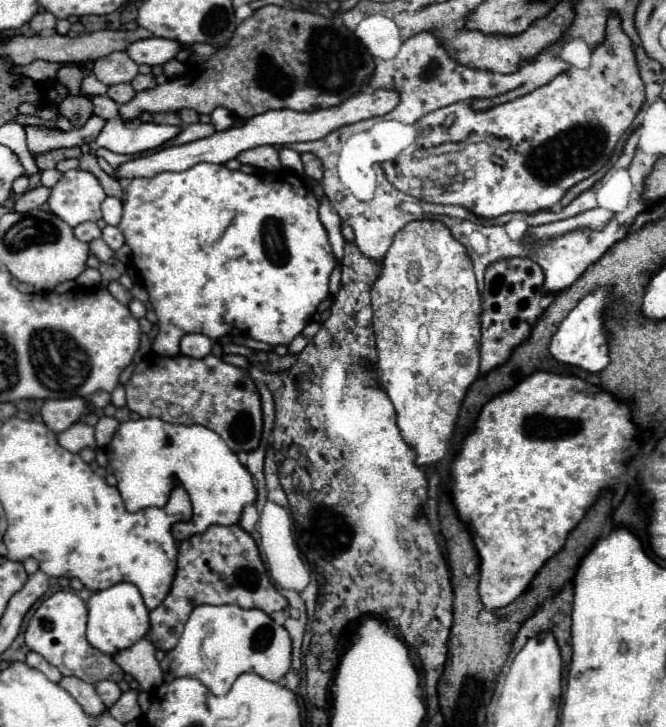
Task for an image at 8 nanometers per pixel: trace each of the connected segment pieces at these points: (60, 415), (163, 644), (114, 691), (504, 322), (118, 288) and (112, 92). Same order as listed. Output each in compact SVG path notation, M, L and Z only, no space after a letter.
M84 398L46 400L42 406L42 420L52 432L64 432L84 414L88 414L88 404Z
M238 524L210 526L204 534L196 534L180 542L178 570L172 582L172 590L164 602L150 612L148 638L154 642L154 646L164 652L172 650L190 612L200 604L238 604L240 608L258 608L266 614L284 610L288 606L288 600L270 582L254 538Z
M100 680L100 682L96 684L96 692L98 692L98 696L102 698L102 702L106 704L106 708L110 708L110 706L122 696L122 690L120 690L118 684L112 682L112 680Z
M510 258L498 260L486 270L486 290L482 294L482 340L480 340L480 370L486 374L492 368L506 362L510 352L522 344L536 320L544 312L544 292L542 292L544 274L538 264L530 258Z
M110 282L110 286L108 286L108 292L120 302L120 304L130 304L130 300L132 300L132 294L120 284L120 282Z
M116 84L108 88L108 96L118 104L126 104L136 96L136 90L130 84Z

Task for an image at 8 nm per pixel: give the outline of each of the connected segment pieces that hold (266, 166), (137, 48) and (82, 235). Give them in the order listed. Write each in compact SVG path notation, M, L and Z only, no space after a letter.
M258 146L252 150L244 150L238 160L242 164L250 164L262 170L278 170L280 160L278 160L278 150L274 146Z
M146 38L146 40L134 42L126 52L128 52L128 56L136 64L158 66L158 64L166 64L166 62L174 60L176 54L180 52L180 48L182 48L182 44L176 42L176 40L168 40L168 38Z
M84 222L84 224L80 224L80 226L74 228L74 234L76 234L76 238L80 238L82 242L92 242L92 240L100 238L102 230L98 228L96 222Z

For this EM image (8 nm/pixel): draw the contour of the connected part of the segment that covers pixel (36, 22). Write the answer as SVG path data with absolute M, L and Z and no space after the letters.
M38 12L32 20L30 20L30 28L34 32L42 32L42 30L52 30L56 26L56 18L48 12Z

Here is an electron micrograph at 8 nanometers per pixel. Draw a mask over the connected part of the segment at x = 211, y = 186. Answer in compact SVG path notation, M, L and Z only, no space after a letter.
M196 164L184 172L162 172L154 178L134 178L126 190L124 200L124 214L118 224L122 230L126 244L132 250L132 262L138 268L144 286L150 294L150 302L158 316L158 336L152 344L152 350L160 356L176 356L180 354L178 342L184 334L200 332L212 340L226 336L232 328L246 332L250 338L266 342L270 346L276 344L290 344L306 326L306 322L316 312L318 304L328 296L328 278L334 270L334 256L328 242L328 234L318 220L318 200L316 196L302 184L302 180L290 170L278 172L262 172L262 174L244 174L240 170L228 170L226 166L218 164Z

